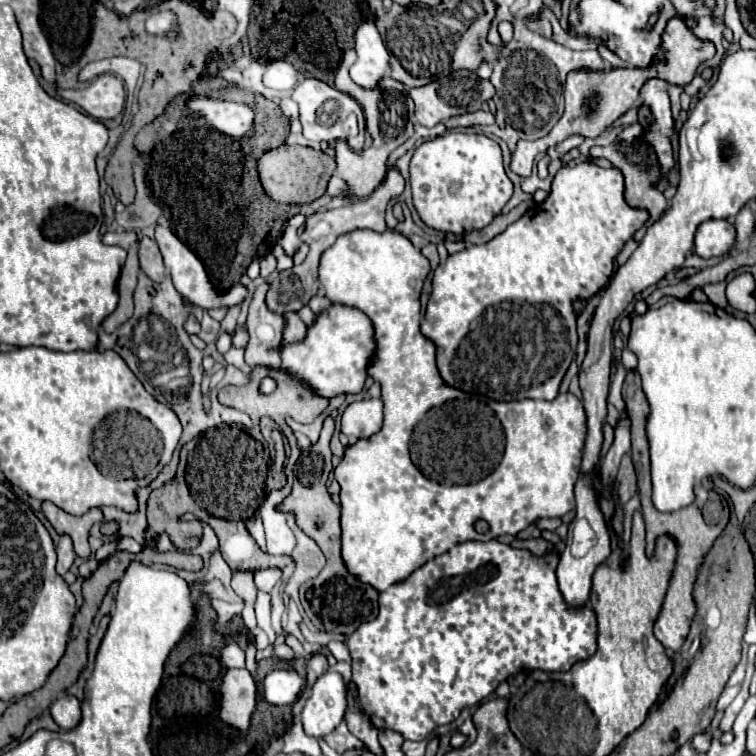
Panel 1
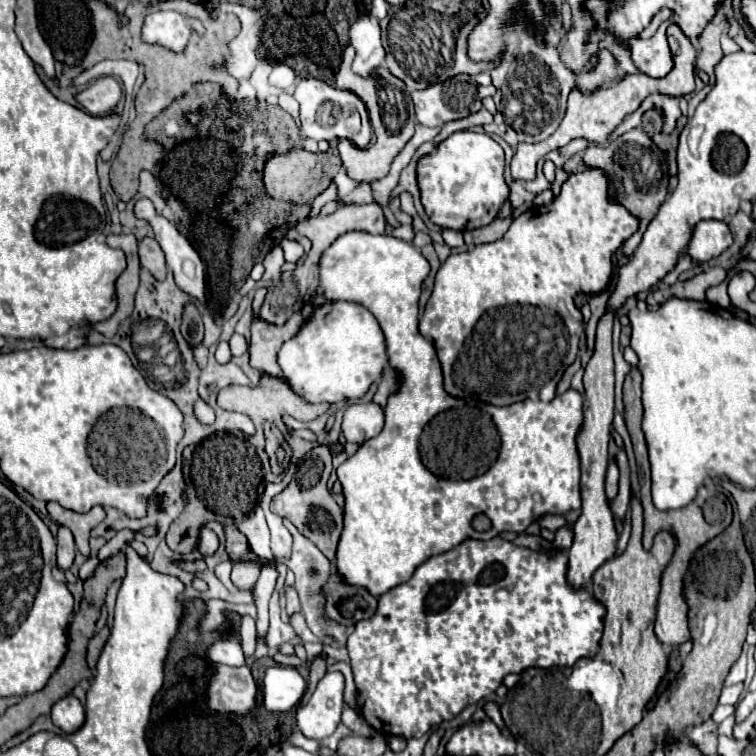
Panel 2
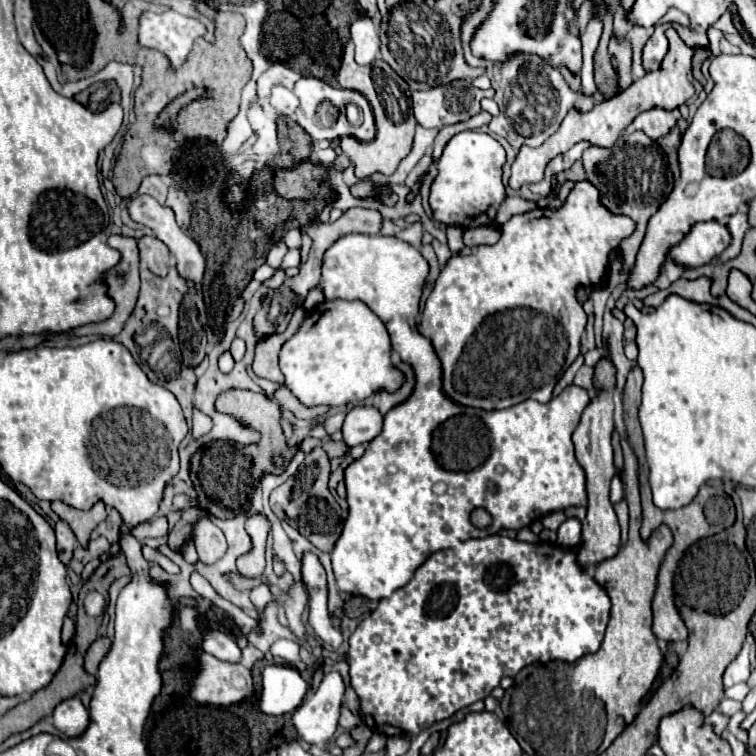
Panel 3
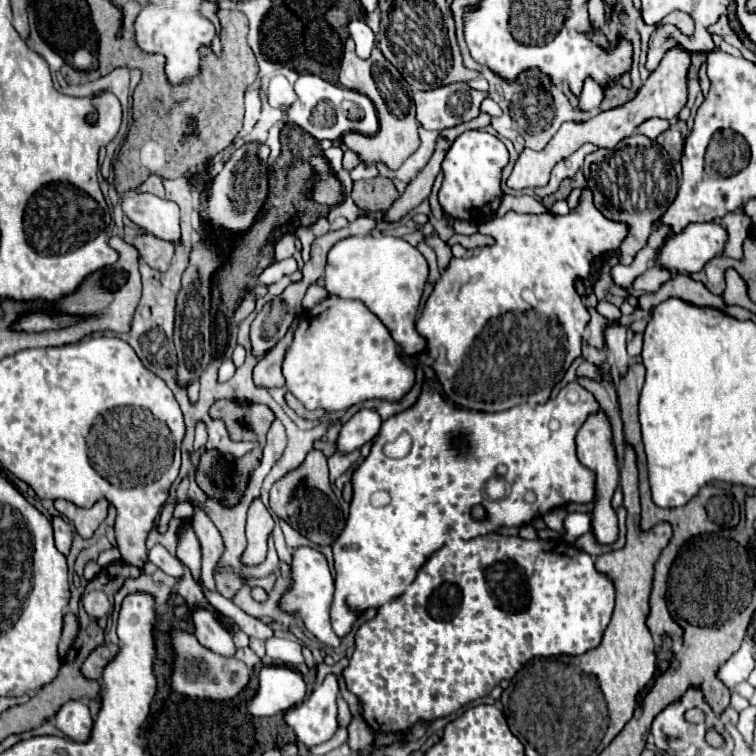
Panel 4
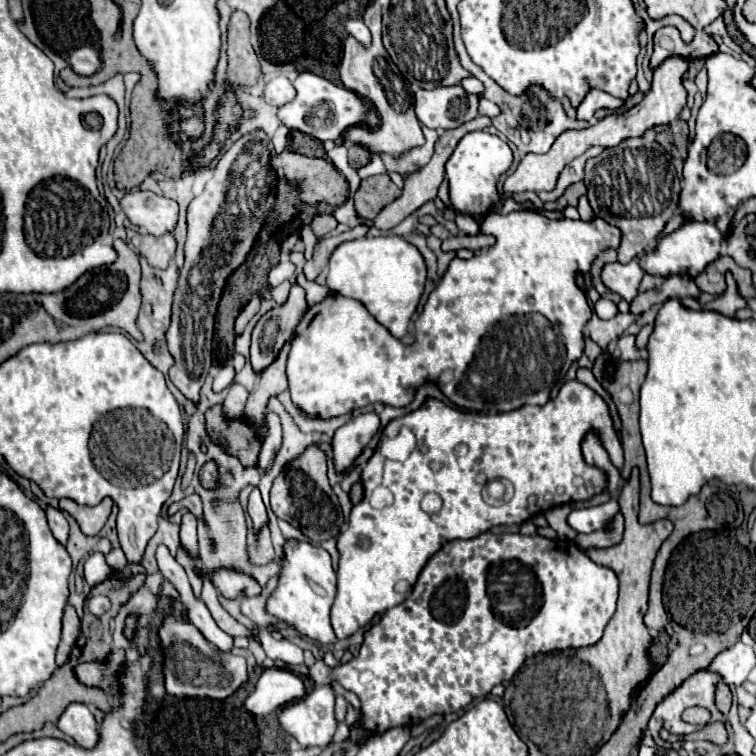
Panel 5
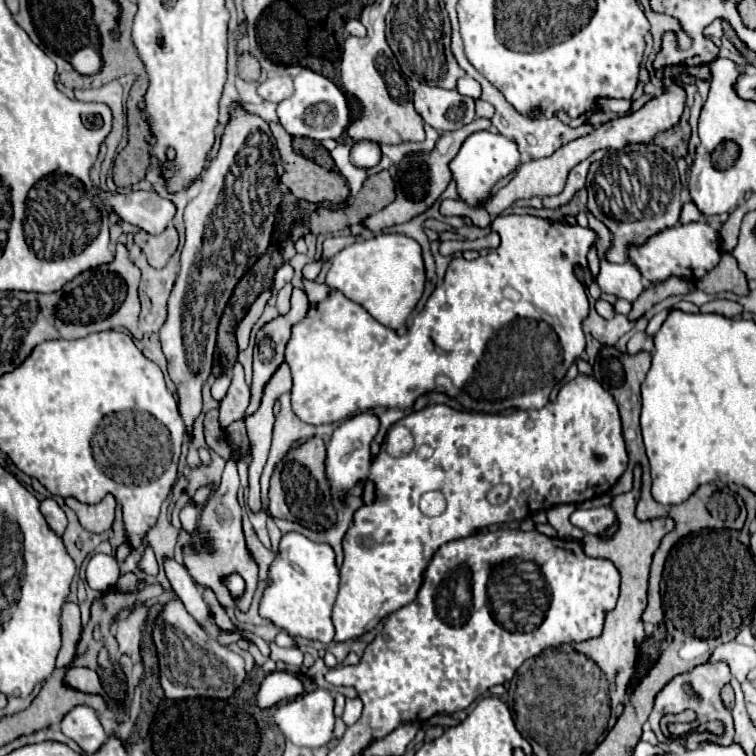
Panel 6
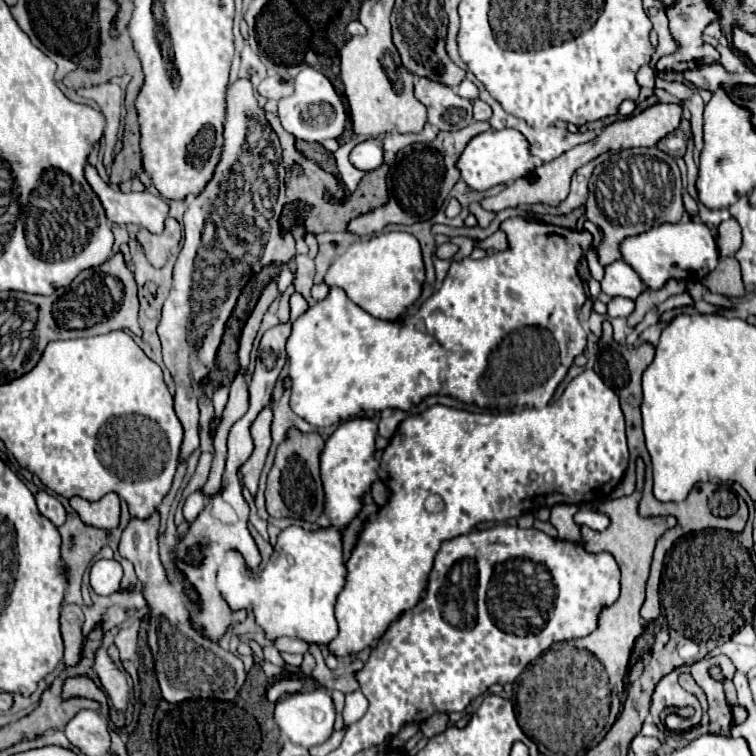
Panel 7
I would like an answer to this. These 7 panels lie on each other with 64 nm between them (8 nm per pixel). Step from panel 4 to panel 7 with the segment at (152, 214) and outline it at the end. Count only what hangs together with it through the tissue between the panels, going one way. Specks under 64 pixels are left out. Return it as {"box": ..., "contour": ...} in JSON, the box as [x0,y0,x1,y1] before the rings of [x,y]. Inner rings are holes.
{"box":[86,166,170,232],"contour":[[[86,166],[86,180],[98,194],[108,220],[116,224],[136,224],[150,232],[162,232],[170,206],[162,196],[150,192],[118,192],[102,182],[96,168]]]}

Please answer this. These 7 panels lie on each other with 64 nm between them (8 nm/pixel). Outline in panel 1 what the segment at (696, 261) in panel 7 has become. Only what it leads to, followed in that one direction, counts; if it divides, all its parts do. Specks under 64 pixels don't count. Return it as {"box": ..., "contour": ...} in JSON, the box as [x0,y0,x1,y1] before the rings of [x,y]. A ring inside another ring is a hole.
{"box":[694,220,736,258],"contour":[[[706,220],[698,226],[694,252],[702,258],[724,256],[736,242],[736,228],[728,220]]]}

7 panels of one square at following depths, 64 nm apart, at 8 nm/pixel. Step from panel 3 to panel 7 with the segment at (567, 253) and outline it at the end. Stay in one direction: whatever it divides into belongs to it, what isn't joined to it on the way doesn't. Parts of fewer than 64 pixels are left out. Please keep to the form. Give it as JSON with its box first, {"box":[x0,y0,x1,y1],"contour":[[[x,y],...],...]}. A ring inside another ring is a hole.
{"box":[286,216,592,426],"contour":[[[522,216],[508,218],[500,224],[500,230],[506,232],[510,246],[502,252],[494,252],[486,258],[472,260],[472,258],[462,258],[460,262],[452,262],[446,280],[442,282],[442,288],[432,294],[422,308],[416,312],[412,318],[412,328],[400,328],[400,322],[386,322],[370,316],[366,310],[362,310],[358,304],[354,304],[344,290],[340,288],[330,288],[328,296],[314,306],[308,308],[306,314],[302,314],[294,324],[292,324],[292,334],[286,344],[286,354],[288,354],[288,368],[290,368],[290,378],[292,378],[292,396],[290,396],[290,408],[294,414],[304,418],[312,426],[330,426],[330,424],[340,424],[352,416],[358,416],[360,412],[378,412],[386,408],[398,408],[398,410],[410,410],[420,402],[420,398],[426,398],[430,394],[446,394],[452,398],[458,398],[466,404],[476,404],[480,408],[492,408],[492,410],[514,410],[516,406],[532,406],[532,408],[542,408],[550,402],[556,386],[564,380],[568,368],[572,366],[572,360],[584,352],[586,348],[586,332],[582,330],[582,324],[578,322],[578,308],[584,306],[586,294],[584,294],[584,284],[576,272],[576,266],[580,258],[584,258],[592,234],[588,230],[570,230],[554,224],[542,224],[534,220],[526,220]]]}

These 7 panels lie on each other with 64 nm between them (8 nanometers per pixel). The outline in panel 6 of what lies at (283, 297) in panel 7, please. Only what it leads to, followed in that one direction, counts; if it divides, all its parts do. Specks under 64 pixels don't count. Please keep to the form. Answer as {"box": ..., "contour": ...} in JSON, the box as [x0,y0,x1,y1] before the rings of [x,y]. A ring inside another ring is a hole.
{"box":[276,284,292,314],"contour":[[[286,284],[276,292],[276,308],[280,314],[286,314],[290,308],[290,294],[292,294],[292,284]]]}

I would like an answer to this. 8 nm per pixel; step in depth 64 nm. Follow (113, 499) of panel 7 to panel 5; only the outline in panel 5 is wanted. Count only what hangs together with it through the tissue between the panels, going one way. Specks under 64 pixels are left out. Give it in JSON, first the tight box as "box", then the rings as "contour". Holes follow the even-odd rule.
{"box":[58,498,114,536],"contour":[[[62,498],[60,504],[58,504],[58,508],[60,508],[62,512],[68,512],[70,516],[74,516],[76,522],[78,522],[78,526],[80,526],[80,530],[82,530],[86,536],[96,536],[96,534],[102,530],[106,518],[110,516],[112,504],[114,504],[114,502],[112,502],[110,498],[104,498],[104,500],[102,500],[100,504],[96,504],[96,506],[80,506],[80,504],[76,504],[74,500]]]}

